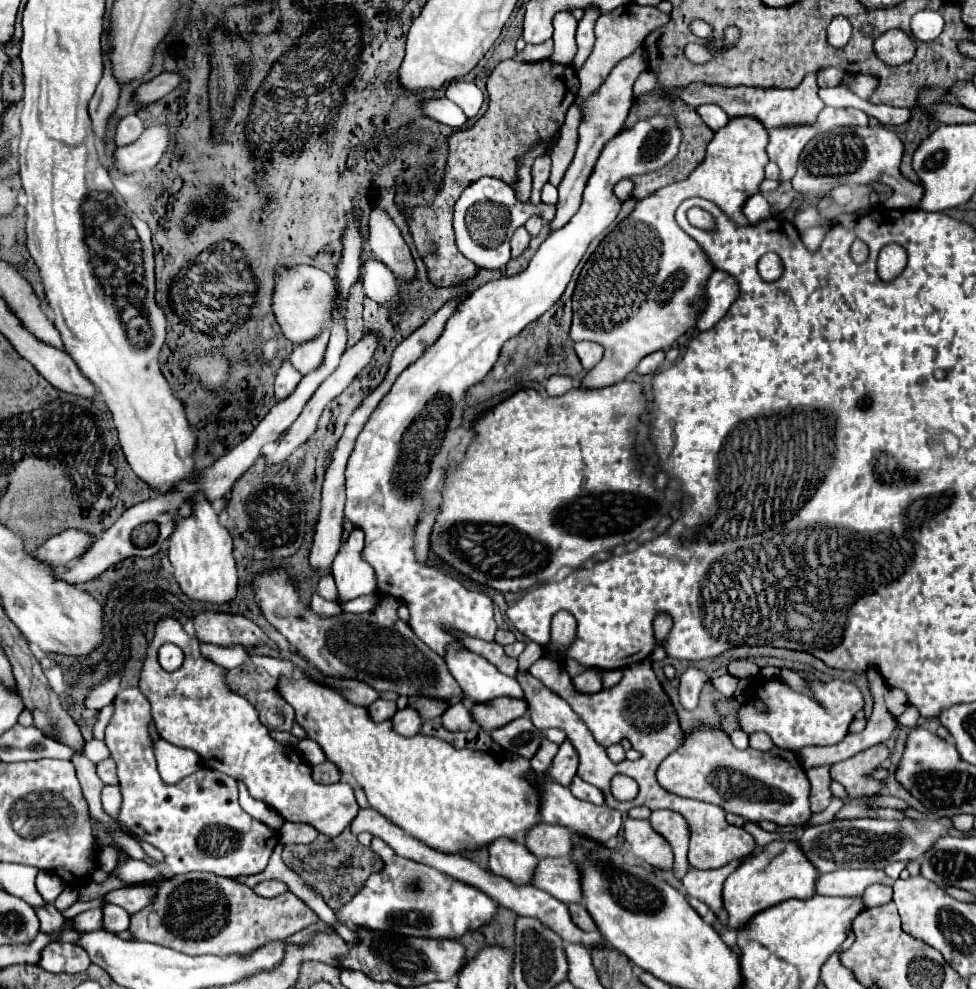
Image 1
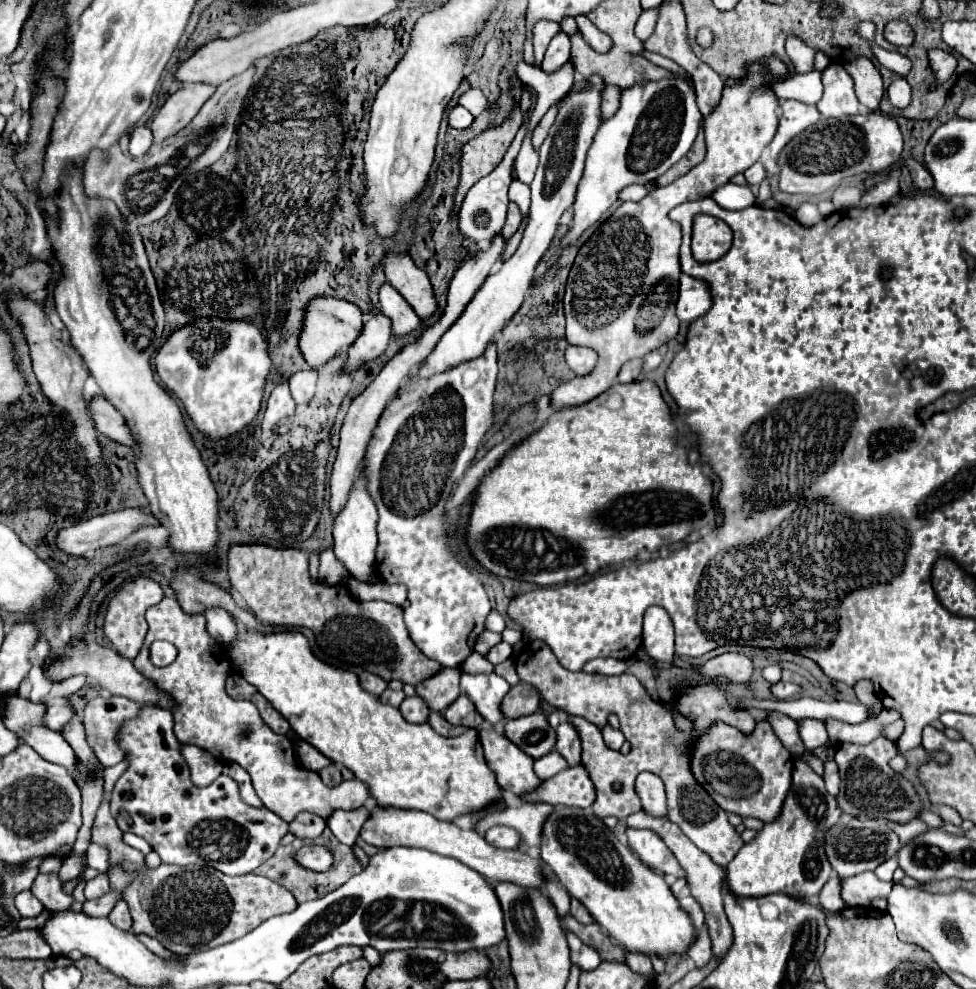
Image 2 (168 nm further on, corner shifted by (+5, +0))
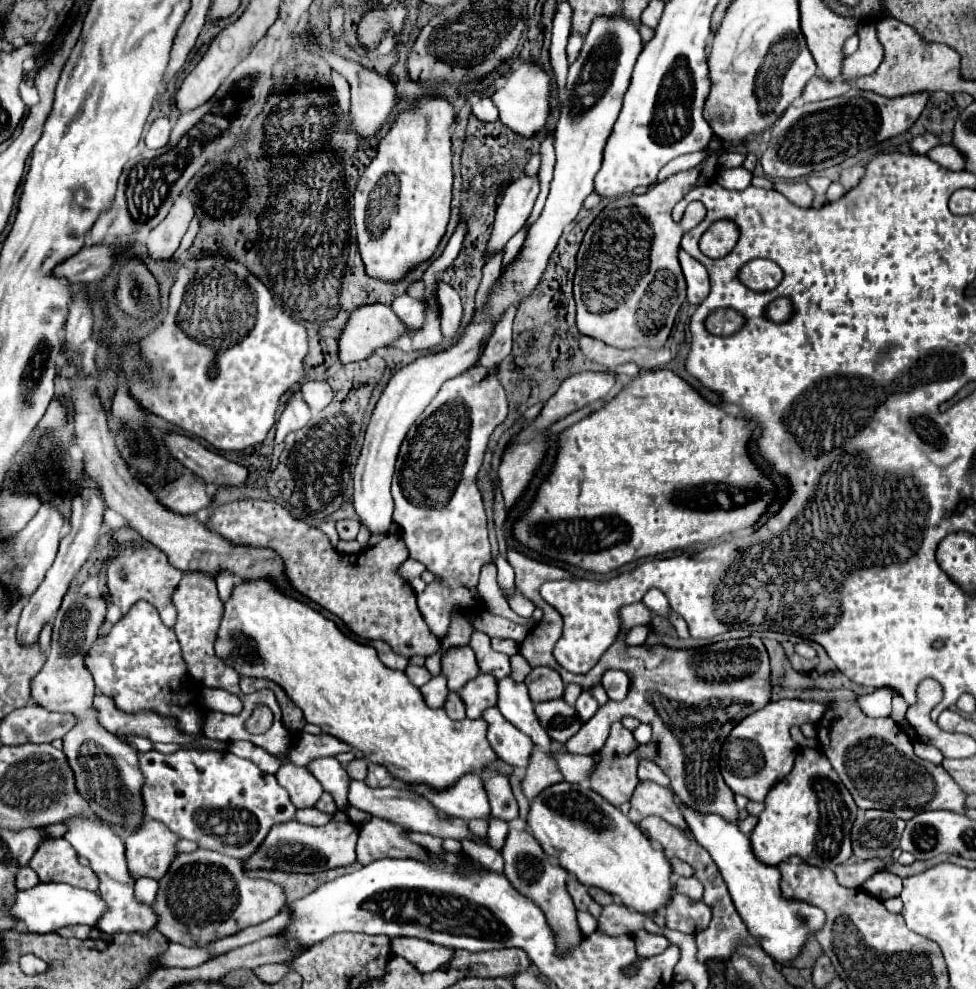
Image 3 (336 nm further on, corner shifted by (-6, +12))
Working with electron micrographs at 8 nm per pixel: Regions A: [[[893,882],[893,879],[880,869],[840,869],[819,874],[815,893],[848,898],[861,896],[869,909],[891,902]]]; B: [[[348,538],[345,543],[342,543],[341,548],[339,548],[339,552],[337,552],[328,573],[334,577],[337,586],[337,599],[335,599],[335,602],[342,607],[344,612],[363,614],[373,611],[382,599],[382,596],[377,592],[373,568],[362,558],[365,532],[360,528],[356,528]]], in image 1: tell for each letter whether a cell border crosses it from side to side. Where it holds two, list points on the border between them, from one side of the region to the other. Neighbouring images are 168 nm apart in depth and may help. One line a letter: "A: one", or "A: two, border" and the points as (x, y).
A: two, border (891, 886), (882, 882), (874, 882), (863, 891), (862, 895)
B: two, border (377, 593), (363, 594), (340, 605)

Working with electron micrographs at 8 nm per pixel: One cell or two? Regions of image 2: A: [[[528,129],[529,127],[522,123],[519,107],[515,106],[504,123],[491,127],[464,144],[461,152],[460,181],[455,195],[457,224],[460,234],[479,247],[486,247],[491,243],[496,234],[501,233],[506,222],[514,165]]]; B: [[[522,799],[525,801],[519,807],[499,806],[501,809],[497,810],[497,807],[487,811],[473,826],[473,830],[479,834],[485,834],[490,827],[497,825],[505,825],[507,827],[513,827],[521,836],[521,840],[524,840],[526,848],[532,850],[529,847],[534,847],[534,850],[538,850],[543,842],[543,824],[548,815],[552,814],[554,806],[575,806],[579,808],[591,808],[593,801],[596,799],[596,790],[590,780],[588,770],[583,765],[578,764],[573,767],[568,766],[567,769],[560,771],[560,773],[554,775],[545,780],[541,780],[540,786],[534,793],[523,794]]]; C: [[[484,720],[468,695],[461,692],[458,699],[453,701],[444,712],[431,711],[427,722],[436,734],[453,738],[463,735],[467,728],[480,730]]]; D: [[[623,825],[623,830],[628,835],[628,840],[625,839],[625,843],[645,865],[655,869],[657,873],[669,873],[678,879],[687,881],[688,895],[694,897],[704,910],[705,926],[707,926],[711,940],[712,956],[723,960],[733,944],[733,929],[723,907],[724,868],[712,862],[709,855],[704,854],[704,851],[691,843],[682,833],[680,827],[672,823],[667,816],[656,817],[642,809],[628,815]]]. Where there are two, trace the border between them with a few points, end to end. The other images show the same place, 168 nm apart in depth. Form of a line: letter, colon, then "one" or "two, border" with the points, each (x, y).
A: two, border (522, 124), (515, 132), (496, 166), (467, 191), (458, 209)
B: two, border (525, 802), (540, 800), (553, 806)
C: two, border (443, 712), (443, 716), (451, 724), (463, 725), (466, 728)
D: two, border (624, 827), (643, 827), (652, 830), (679, 862), (685, 872), (685, 878)

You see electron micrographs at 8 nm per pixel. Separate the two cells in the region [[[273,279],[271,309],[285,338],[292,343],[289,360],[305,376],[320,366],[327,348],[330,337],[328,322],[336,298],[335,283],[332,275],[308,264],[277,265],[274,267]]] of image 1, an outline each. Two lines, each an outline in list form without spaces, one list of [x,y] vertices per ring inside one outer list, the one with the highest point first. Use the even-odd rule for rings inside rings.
[[[280,264],[274,267],[273,279],[271,309],[285,338],[292,344],[298,344],[320,335],[323,326],[326,326],[330,320],[336,298],[332,275],[313,265]]]
[[[323,326],[320,335],[313,339],[305,340],[304,343],[292,344],[292,353],[289,360],[301,375],[309,374],[311,371],[320,366],[322,357],[327,348],[328,339],[330,337],[330,326]]]

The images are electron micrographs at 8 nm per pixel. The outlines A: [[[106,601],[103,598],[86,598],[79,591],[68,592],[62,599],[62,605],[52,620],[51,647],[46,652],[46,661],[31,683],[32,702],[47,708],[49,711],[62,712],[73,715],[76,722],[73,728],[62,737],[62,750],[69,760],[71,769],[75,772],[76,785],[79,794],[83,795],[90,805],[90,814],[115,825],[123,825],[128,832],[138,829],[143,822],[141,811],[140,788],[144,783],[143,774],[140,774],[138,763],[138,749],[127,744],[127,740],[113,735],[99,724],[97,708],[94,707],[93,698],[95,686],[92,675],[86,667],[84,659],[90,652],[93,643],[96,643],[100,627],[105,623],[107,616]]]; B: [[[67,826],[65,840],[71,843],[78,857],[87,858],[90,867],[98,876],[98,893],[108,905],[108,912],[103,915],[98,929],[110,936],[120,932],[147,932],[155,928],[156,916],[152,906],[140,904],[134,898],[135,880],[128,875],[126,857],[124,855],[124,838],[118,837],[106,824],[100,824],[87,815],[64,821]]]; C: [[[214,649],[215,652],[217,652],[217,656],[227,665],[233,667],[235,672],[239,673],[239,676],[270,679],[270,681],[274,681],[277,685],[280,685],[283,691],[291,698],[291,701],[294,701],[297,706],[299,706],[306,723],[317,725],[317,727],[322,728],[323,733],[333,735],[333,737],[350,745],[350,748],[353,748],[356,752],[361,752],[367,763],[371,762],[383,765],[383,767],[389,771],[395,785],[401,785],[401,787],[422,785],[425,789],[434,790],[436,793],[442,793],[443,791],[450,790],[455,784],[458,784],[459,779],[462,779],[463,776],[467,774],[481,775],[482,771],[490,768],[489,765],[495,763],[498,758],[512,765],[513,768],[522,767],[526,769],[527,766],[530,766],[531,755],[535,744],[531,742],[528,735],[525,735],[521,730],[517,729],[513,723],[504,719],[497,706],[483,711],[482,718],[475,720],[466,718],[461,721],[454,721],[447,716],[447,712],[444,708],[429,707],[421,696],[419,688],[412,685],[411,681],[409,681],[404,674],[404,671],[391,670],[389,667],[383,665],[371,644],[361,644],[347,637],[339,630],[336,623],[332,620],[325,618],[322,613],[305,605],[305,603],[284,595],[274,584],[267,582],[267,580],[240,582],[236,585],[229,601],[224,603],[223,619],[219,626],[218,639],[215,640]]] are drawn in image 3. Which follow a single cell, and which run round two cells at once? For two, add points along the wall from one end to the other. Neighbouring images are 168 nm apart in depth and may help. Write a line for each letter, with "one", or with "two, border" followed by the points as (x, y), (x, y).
A: one
B: one
C: two, border (482, 717), (487, 723), (486, 738), (498, 757)

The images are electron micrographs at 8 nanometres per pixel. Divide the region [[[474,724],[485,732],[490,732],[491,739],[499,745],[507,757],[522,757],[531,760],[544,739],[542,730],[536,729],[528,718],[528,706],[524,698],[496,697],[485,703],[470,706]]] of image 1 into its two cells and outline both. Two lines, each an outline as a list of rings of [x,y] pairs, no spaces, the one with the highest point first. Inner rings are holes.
[[[496,697],[485,703],[472,704],[470,712],[474,724],[483,731],[490,732],[526,716],[528,706],[524,698]]]
[[[528,716],[519,717],[511,723],[490,731],[490,736],[507,757],[522,757],[531,760],[544,739],[542,730],[536,729]]]

